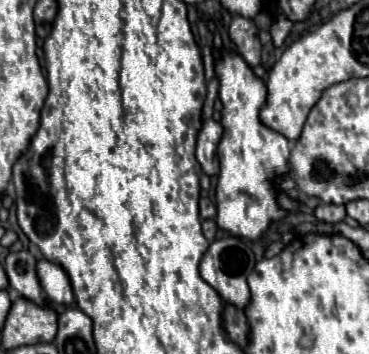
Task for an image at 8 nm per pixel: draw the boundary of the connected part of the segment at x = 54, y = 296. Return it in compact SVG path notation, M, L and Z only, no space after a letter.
M38 260L36 272L38 272L40 286L46 292L50 302L54 304L72 304L74 302L70 278L60 264L50 262L50 260Z

